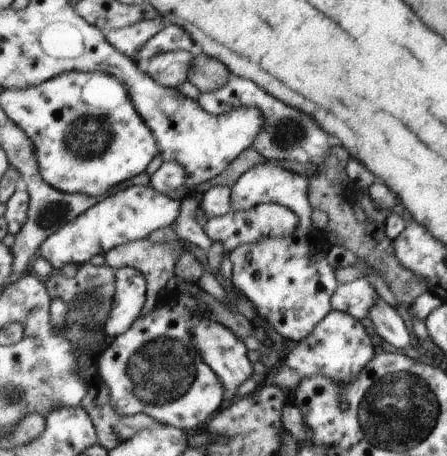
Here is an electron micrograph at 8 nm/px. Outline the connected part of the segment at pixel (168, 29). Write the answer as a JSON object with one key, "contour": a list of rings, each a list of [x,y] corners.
{"contour":[[[173,24],[166,25],[151,38],[137,54],[138,63],[145,65],[154,55],[170,51],[196,51],[197,46],[186,30]]]}

